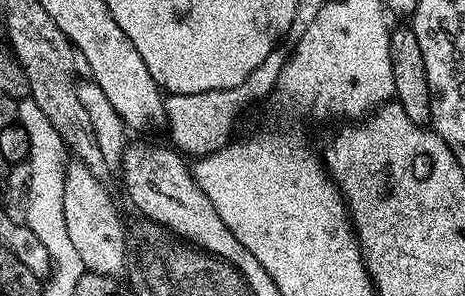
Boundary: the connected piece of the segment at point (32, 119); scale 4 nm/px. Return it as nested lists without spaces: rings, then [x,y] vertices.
[[[31,99],[20,102],[19,124],[29,139],[27,160],[31,167],[31,195],[27,199],[25,224],[29,226],[35,239],[39,239],[39,243],[43,243],[43,247],[47,247],[52,268],[56,272],[58,269],[63,276],[72,278],[74,276],[73,265],[80,266],[81,260],[79,259],[79,251],[75,251],[75,247],[71,247],[71,238],[67,236],[67,219],[63,217],[61,196],[63,195],[67,164],[65,144],[59,131],[55,131],[55,127],[51,127],[51,119],[47,119],[47,115],[43,115],[39,103],[35,103]]]

